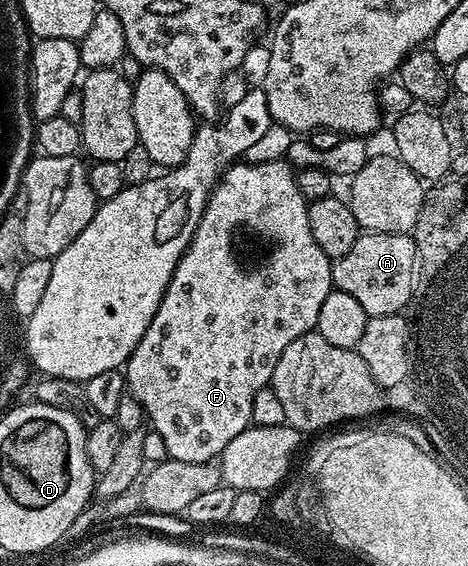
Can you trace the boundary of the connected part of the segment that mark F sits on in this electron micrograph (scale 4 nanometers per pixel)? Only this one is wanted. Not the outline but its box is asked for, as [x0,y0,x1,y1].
[126,160,334,462]

